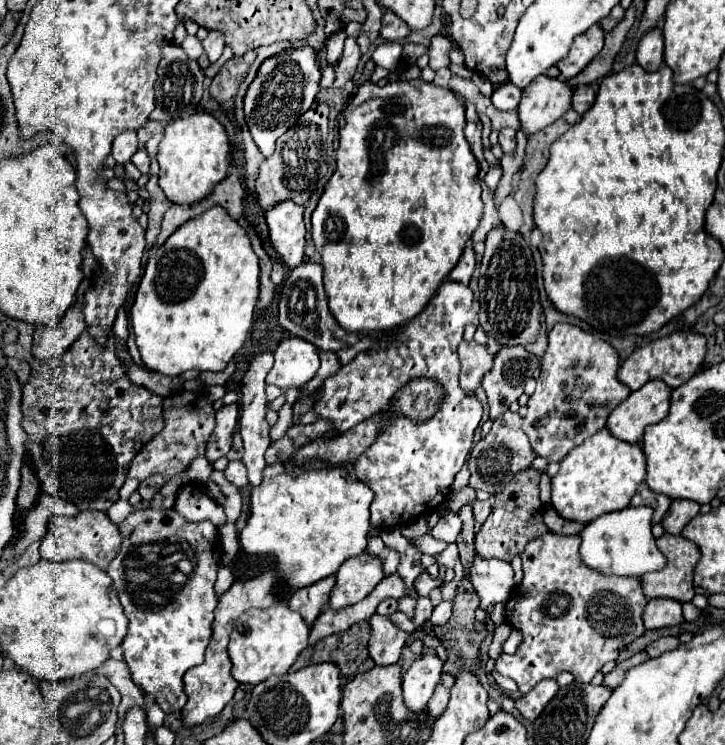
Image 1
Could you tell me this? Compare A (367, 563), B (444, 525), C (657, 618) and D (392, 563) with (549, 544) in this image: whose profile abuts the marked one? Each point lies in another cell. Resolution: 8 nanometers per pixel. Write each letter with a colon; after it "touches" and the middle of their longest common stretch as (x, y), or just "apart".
A: apart
B: apart
C: touches (642, 615)
D: apart

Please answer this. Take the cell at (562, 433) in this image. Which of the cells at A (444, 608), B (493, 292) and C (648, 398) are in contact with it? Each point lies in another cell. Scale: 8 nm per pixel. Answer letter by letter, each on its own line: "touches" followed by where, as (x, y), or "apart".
A: apart
B: touches (547, 344)
C: touches (615, 408)

